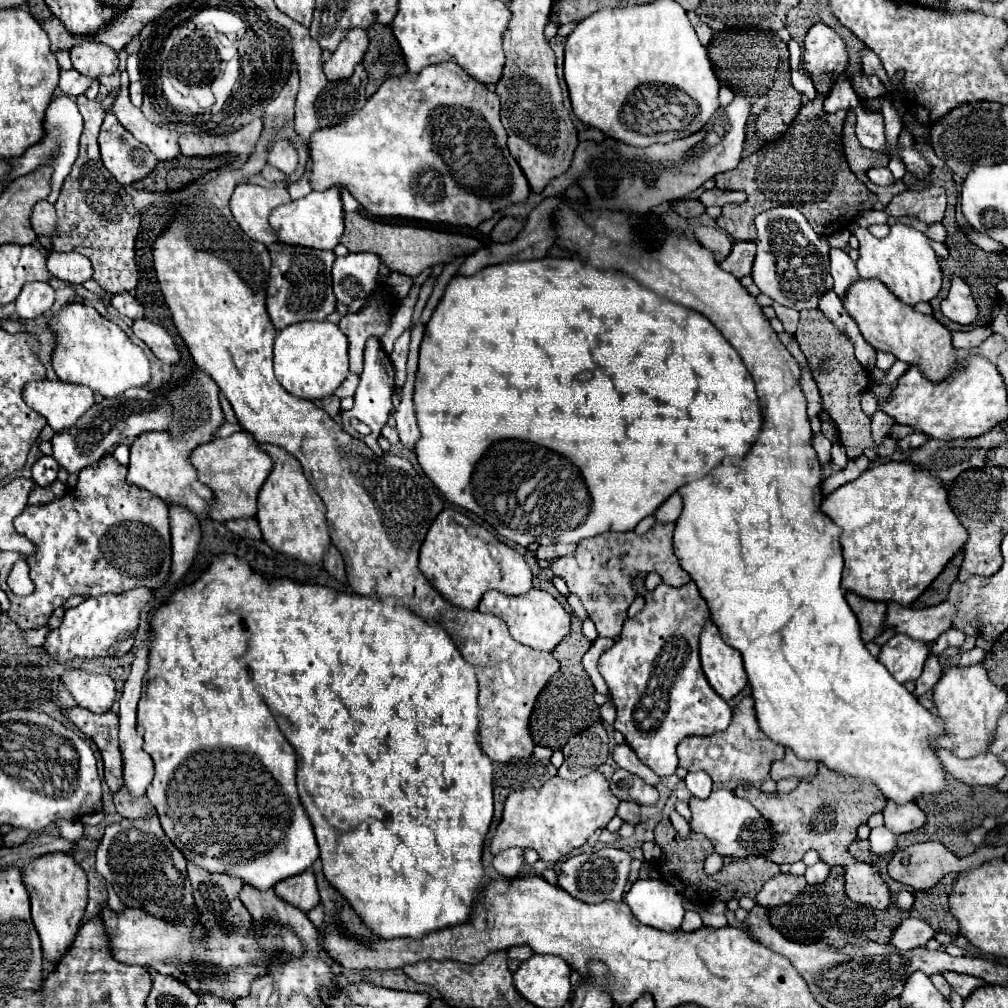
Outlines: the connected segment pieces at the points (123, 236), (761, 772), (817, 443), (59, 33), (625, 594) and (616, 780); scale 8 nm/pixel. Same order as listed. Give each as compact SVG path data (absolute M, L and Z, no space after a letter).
M78 95L76 103L84 117L84 133L80 139L80 155L56 201L58 229L52 245L54 251L78 251L88 257L94 265L94 281L106 293L116 295L120 291L132 291L138 285L134 241L140 227L140 213L134 209L132 197L126 195L120 183L112 181L110 173L100 161L98 131L104 111L100 109L98 101L90 101L84 95Z
M746 697L738 707L734 707L732 723L726 731L714 733L708 737L686 737L678 745L678 759L680 767L688 771L706 771L714 783L758 783L766 781L770 773L770 765L784 757L784 747L778 743L772 743L762 729L758 729L756 711L754 711L754 699Z
M814 435L814 449L818 453L818 459L822 465L826 465L830 461L830 449L832 449L832 443L824 437L824 435Z
M50 17L50 19L40 19L44 31L50 37L50 51L70 51L74 45L78 45L80 41L86 41L86 37L72 37L72 33L68 33L64 29L64 25L60 25L58 17Z
M656 523L644 535L636 535L634 531L628 533L602 533L578 543L574 553L568 553L560 559L552 561L554 575L562 577L570 589L570 593L578 595L582 601L588 617L594 621L596 631L600 637L616 639L622 631L622 623L626 621L626 611L632 597L632 565L634 577L640 573L658 573L664 575L666 585L686 585L690 575L680 567L674 547L672 547L672 533L674 523L660 525Z
M618 769L612 777L610 789L620 801L636 801L640 805L654 805L658 801L658 791L656 787L648 785L644 779L638 775L632 775L624 769Z

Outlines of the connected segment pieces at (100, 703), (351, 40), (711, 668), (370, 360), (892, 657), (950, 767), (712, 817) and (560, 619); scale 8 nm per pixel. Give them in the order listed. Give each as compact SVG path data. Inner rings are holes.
M68 671L62 681L74 695L78 705L94 713L106 713L116 699L116 685L108 675Z
M352 29L332 53L332 57L324 63L324 75L328 81L348 79L354 73L354 67L362 61L364 51L368 47L368 37L364 29Z
M712 621L700 635L700 661L708 683L722 699L730 701L746 687L748 677L740 653L722 641Z
M370 337L366 341L366 349L364 349L364 371L360 375L360 385L358 385L358 389L354 393L354 407L350 411L342 413L342 423L344 423L346 433L350 433L352 437L364 441L376 455L382 455L382 449L378 445L378 437L380 437L380 429L386 425L388 415L392 411L392 393L394 393L394 367L392 367L388 355L384 353L384 349L380 345L380 339ZM352 417L366 423L372 429L372 433L370 435L360 435L356 429L352 429L352 425L350 425Z
M894 635L884 647L880 647L878 661L898 683L906 683L920 677L926 657L928 649L924 643L914 641L908 635Z
M936 749L936 753L944 769L966 785L994 787L1006 775L1006 765L992 753L980 753L970 759L960 759L946 749Z
M724 787L714 789L708 799L690 797L690 811L690 829L710 839L716 853L720 853L722 857L728 855L734 859L744 859L750 855L762 855L766 849L770 849L772 831L768 821L758 813L758 809L750 801L736 797Z
M534 587L528 593L516 595L516 597L504 595L500 591L486 591L482 595L478 611L492 613L492 615L504 619L510 629L510 635L518 643L538 649L538 651L552 651L570 631L570 615L564 611L564 607L550 593L534 589Z

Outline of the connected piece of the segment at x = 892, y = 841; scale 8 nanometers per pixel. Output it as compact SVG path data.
M884 825L872 829L872 833L870 833L872 853L876 853L876 855L890 853L894 849L894 845L896 845L896 835L890 829L886 829Z

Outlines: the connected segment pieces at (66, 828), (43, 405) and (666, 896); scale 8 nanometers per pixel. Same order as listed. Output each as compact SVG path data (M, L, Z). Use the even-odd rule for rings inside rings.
M60 819L60 821L56 821L56 827L58 827L58 831L60 831L60 835L62 835L64 839L74 841L74 843L76 843L76 841L82 837L82 833L84 833L84 823L82 823L80 819L76 819L76 821Z
M44 379L44 381L30 381L28 385L24 385L22 389L22 397L24 401L40 415L46 417L48 425L60 433L66 427L74 425L78 421L78 417L82 417L92 405L94 405L94 393L92 389L88 389L86 385L72 385L72 383L64 383L60 379Z
M638 879L624 901L644 925L660 931L676 931L682 925L682 895L662 879Z

